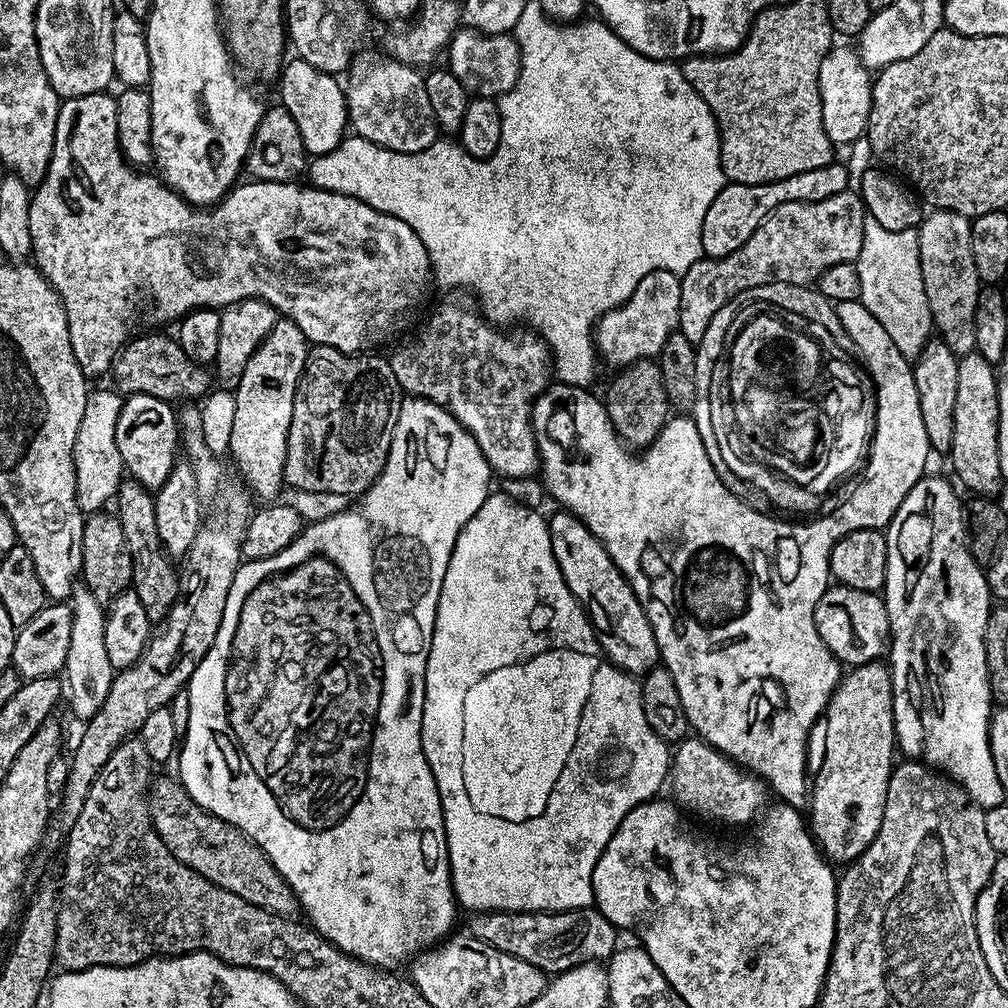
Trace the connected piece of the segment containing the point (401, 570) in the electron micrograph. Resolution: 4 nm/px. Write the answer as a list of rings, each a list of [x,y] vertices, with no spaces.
[[[408,396],[400,403],[386,466],[363,496],[346,511],[301,527],[290,546],[278,550],[278,554],[241,563],[234,574],[230,594],[226,594],[226,610],[222,610],[222,626],[218,626],[218,634],[214,634],[214,646],[206,650],[186,689],[190,698],[190,722],[178,744],[178,779],[190,798],[194,798],[202,810],[246,833],[267,854],[278,874],[282,874],[290,890],[294,890],[303,915],[308,915],[307,923],[319,936],[326,937],[348,956],[385,970],[396,970],[403,960],[411,961],[421,950],[441,943],[453,931],[452,923],[458,913],[447,860],[444,811],[434,774],[426,762],[420,723],[424,685],[428,678],[426,662],[432,645],[442,578],[446,578],[452,547],[462,525],[478,514],[478,506],[482,506],[484,498],[490,494],[484,484],[491,480],[494,480],[494,473],[472,435],[442,406],[423,400],[421,396]]]

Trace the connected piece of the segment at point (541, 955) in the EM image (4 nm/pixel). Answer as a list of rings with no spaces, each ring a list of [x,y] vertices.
[[[592,906],[565,912],[478,912],[471,919],[467,931],[475,940],[486,942],[514,958],[522,958],[522,962],[530,962],[530,966],[540,968],[546,974],[559,974],[579,964],[607,961],[618,947],[616,925]]]

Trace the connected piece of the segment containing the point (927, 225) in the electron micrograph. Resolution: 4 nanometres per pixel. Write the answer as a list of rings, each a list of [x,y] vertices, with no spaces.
[[[932,210],[929,213],[918,225],[924,298],[930,306],[932,323],[939,339],[944,340],[946,346],[950,346],[952,353],[959,358],[976,351],[974,306],[978,306],[982,285],[974,266],[972,226],[969,217],[957,212]]]

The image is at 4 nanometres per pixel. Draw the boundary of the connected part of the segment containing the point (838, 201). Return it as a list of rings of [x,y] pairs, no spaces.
[[[855,191],[834,194],[825,200],[814,202],[786,202],[774,209],[746,238],[746,242],[734,254],[726,254],[717,260],[701,258],[696,260],[690,270],[680,276],[680,322],[678,330],[692,344],[702,342],[702,334],[706,334],[706,326],[710,326],[710,318],[722,310],[726,301],[732,300],[742,290],[750,290],[754,286],[766,286],[770,282],[790,282],[791,284],[815,285],[820,275],[835,264],[851,264],[860,257],[862,238],[864,237],[864,217],[866,209],[863,200]]]

